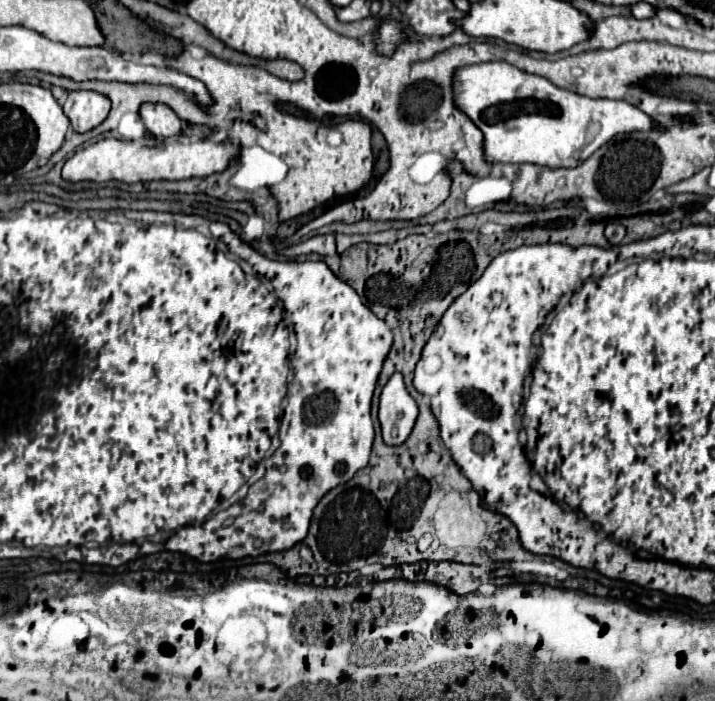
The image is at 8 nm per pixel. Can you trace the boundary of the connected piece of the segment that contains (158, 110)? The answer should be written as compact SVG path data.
M142 104L140 118L156 138L176 138L182 134L180 118L172 108L166 108L166 104Z

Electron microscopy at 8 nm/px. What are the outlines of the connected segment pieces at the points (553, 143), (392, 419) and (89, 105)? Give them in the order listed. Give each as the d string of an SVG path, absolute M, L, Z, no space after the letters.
M486 62L458 68L454 78L456 104L486 136L488 162L538 164L548 168L572 168L582 164L606 140L618 132L650 130L654 122L622 100L592 100L554 86L548 78L514 68L508 62Z
M394 374L380 394L378 418L382 424L382 436L388 446L400 446L410 436L418 418L418 406L406 392L402 374Z
M68 92L64 114L74 132L90 132L100 126L110 112L110 100L98 92Z

